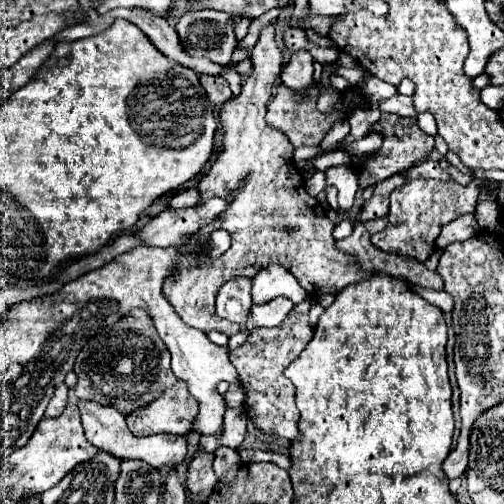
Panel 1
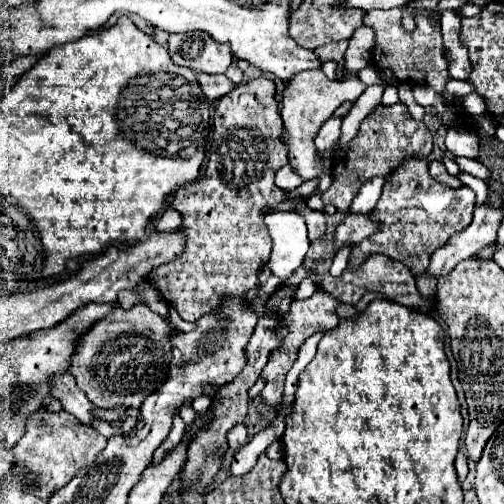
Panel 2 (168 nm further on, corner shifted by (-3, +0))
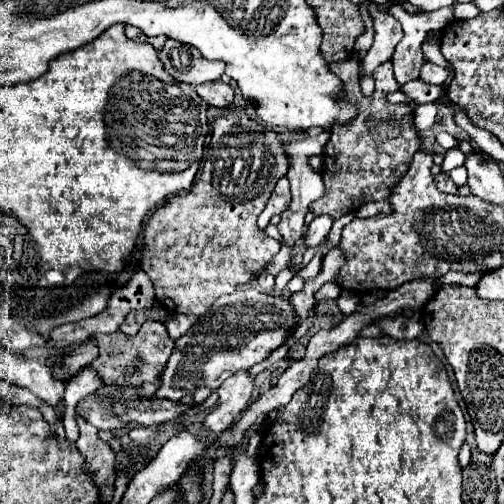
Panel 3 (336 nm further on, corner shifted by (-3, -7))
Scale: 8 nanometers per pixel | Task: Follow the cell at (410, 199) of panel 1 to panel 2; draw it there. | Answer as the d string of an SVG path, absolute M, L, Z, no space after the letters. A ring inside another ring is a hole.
M405 157L405 161L397 165L397 171L385 177L381 199L371 213L371 219L379 223L379 227L371 237L351 249L349 269L359 269L365 263L365 257L381 253L389 259L397 259L407 265L413 275L421 275L429 265L431 253L445 245L451 235L463 231L471 223L473 205L473 189L449 189L431 179L427 159Z

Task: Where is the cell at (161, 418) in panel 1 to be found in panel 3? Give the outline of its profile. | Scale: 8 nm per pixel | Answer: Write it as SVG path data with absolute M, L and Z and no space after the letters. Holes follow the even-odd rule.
M245 286L217 298L213 306L199 316L197 324L175 342L153 400L165 398L179 402L199 386L221 386L235 372L249 370L253 364L265 360L283 344L289 328L293 328L293 308L289 308L285 298L279 298L269 290Z

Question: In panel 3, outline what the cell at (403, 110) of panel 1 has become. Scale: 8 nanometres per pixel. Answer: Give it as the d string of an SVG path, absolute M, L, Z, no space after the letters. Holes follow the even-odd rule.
M435 100L435 102L427 102L427 104L419 104L417 108L415 108L415 112L413 112L413 122L421 128L421 130L425 130L425 128L431 128L433 124L435 124L435 112L439 110L439 108L443 108L445 104L441 102L441 100Z

